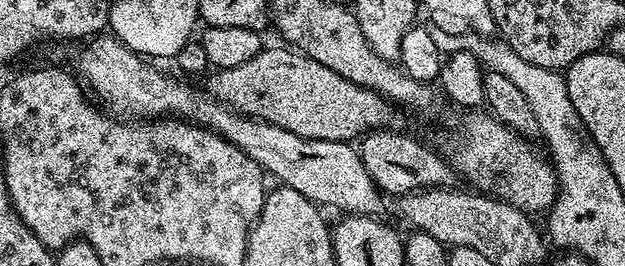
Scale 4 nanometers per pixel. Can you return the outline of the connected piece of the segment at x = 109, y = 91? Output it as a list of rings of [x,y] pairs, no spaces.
[[[99,34],[83,44],[86,45],[78,56],[76,72],[95,97],[98,95],[116,108],[140,112],[144,118],[181,118],[191,124],[200,124],[203,128],[211,128],[232,142],[232,146],[244,150],[252,162],[262,167],[263,173],[270,175],[271,172],[278,179],[279,185],[304,194],[304,198],[313,204],[343,208],[343,213],[355,216],[374,216],[381,210],[383,197],[380,189],[368,174],[361,151],[353,143],[345,140],[324,142],[300,138],[263,120],[253,120],[250,116],[233,112],[204,92],[197,92],[196,89],[157,72],[150,65],[153,63],[147,62],[126,44],[121,44],[113,34]]]

